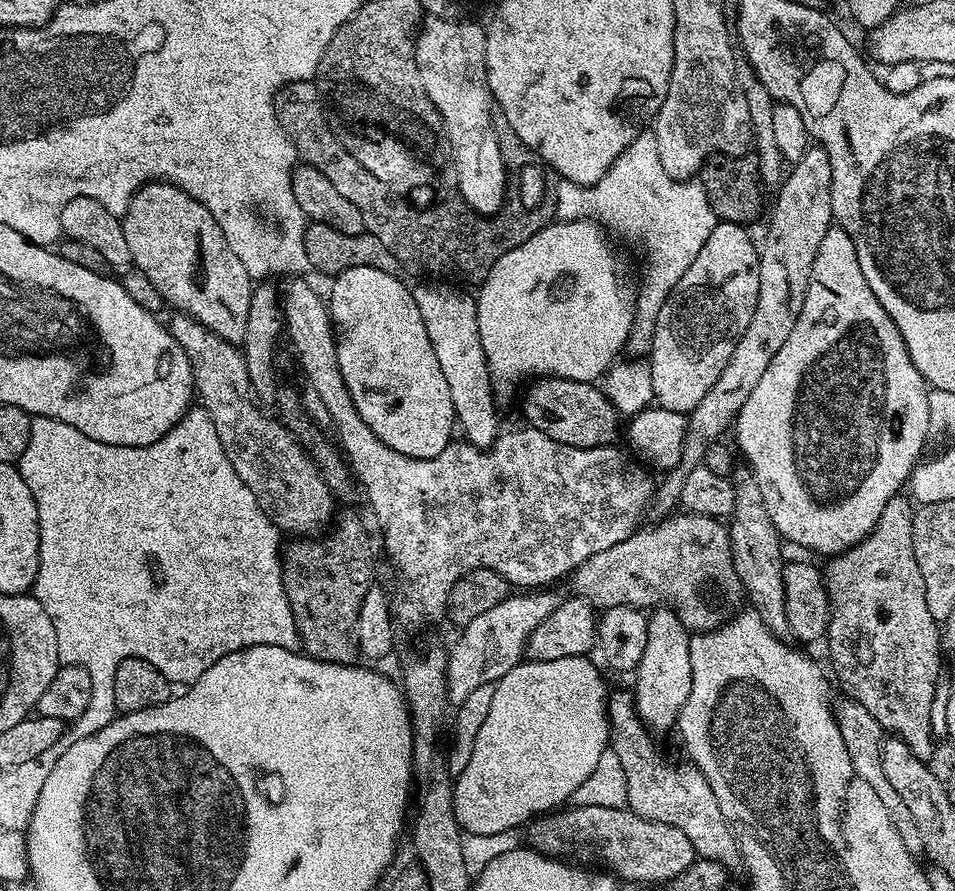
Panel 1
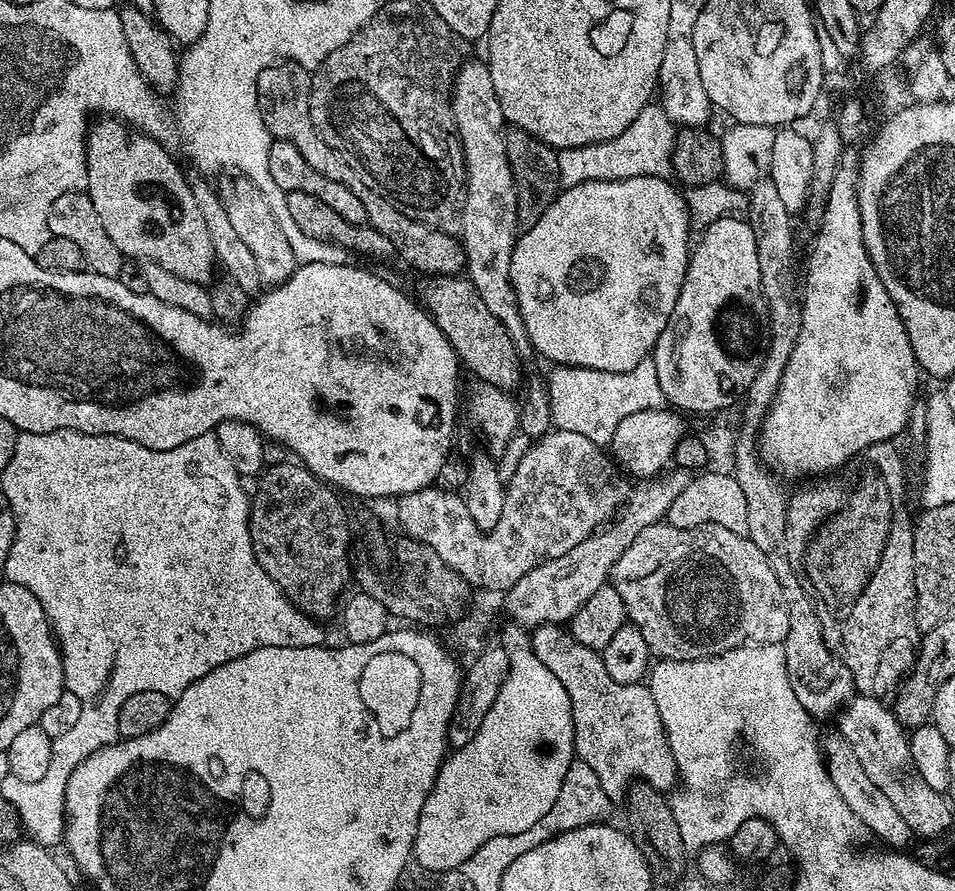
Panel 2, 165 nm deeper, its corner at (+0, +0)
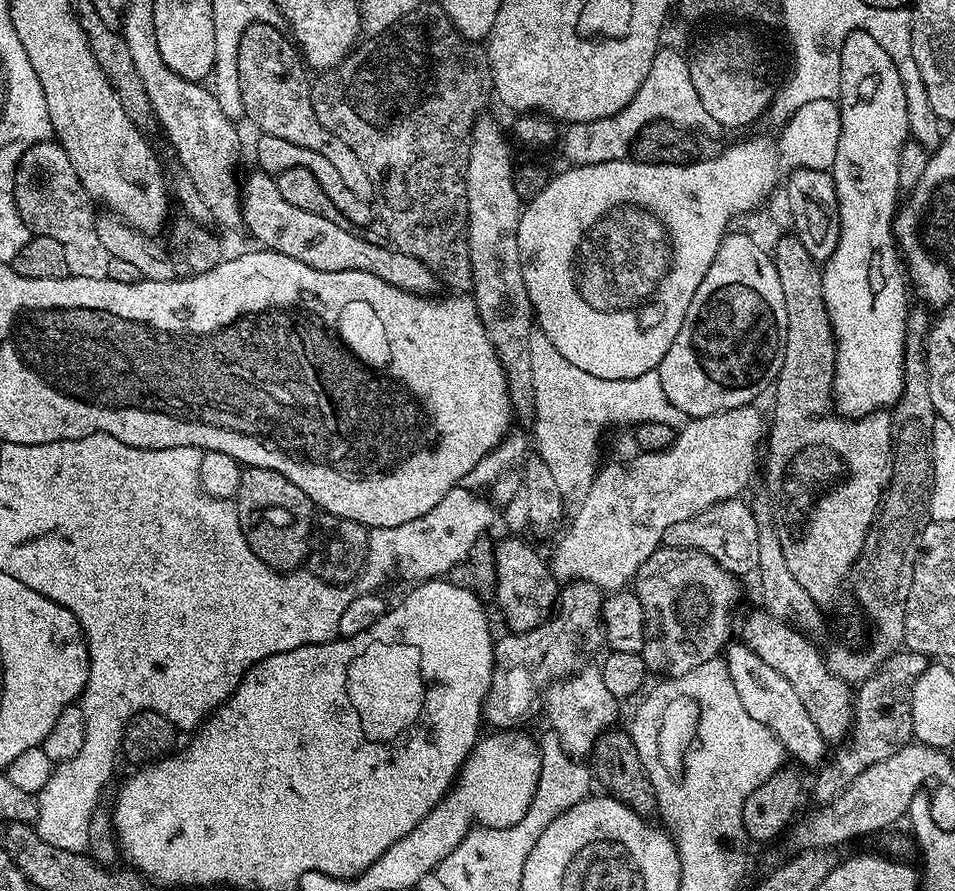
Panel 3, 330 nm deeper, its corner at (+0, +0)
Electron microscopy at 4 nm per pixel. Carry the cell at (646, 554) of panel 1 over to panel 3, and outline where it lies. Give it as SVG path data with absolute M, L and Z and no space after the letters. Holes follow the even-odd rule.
M661 546L654 554L650 554L634 577L634 591L644 611L646 635L642 655L649 673L661 672L659 675L664 678L681 676L717 659L733 639L732 611L740 600L740 584L741 581L721 564L714 562L714 558L692 548Z

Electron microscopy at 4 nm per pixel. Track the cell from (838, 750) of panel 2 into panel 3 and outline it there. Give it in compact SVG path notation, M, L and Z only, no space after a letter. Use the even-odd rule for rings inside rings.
M732 642L727 645L724 661L743 709L750 718L770 729L779 738L785 753L791 759L793 757L806 766L819 767L825 761L828 744L807 713L802 698L795 693L794 686L790 685L790 682L779 674L774 666L767 665L756 652L750 651L742 642Z

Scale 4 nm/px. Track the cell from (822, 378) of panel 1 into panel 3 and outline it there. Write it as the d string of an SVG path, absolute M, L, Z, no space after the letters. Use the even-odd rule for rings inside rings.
M852 32L846 38L846 42L842 42L838 103L840 105L840 137L838 138L838 154L834 154L834 162L830 171L834 178L836 197L838 198L840 237L838 238L838 246L834 250L834 254L830 254L830 258L823 261L822 271L824 277L822 278L822 290L824 291L824 301L826 302L828 317L836 335L836 373L832 379L834 408L841 416L859 418L861 416L869 416L871 412L891 409L895 405L896 399L902 394L902 390L904 389L906 322L908 321L910 311L910 303L908 304L908 292L910 296L910 288L906 283L906 268L902 263L902 253L898 247L898 241L894 231L894 221L898 207L896 195L902 192L902 187L899 184L899 152L902 150L903 144L910 139L910 133L908 131L908 95L904 90L902 78L898 74L898 66L894 66L890 54L886 54L886 50L882 50L882 46L878 46L878 42L874 42L874 38L870 38L870 34Z

